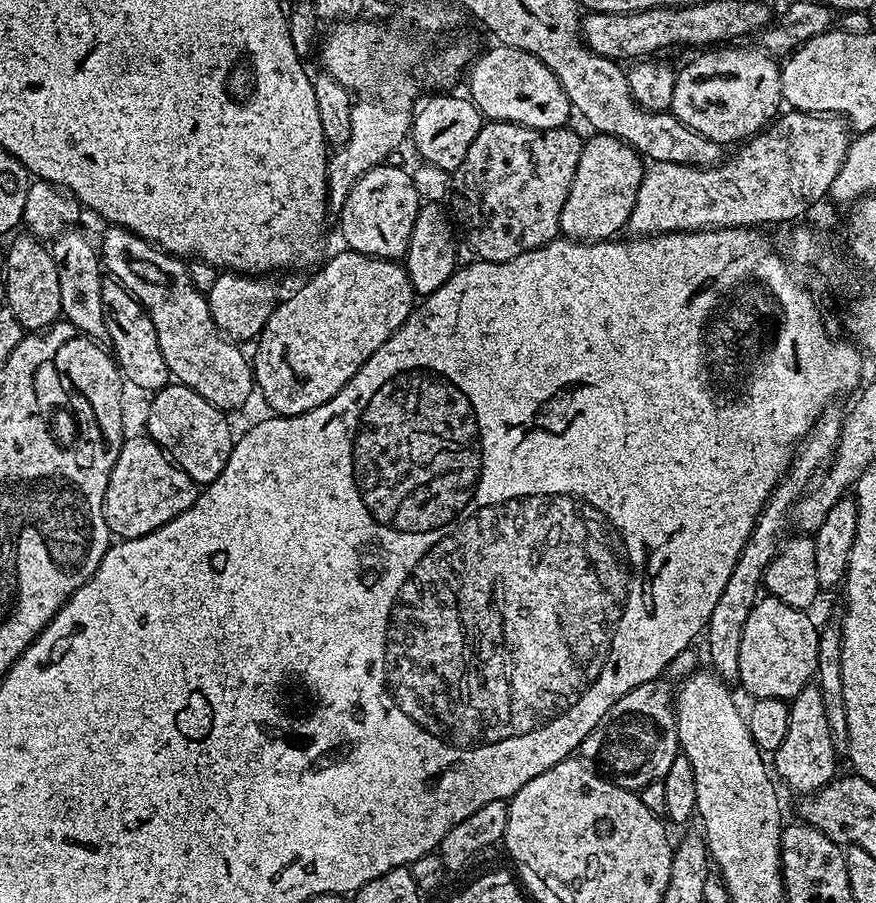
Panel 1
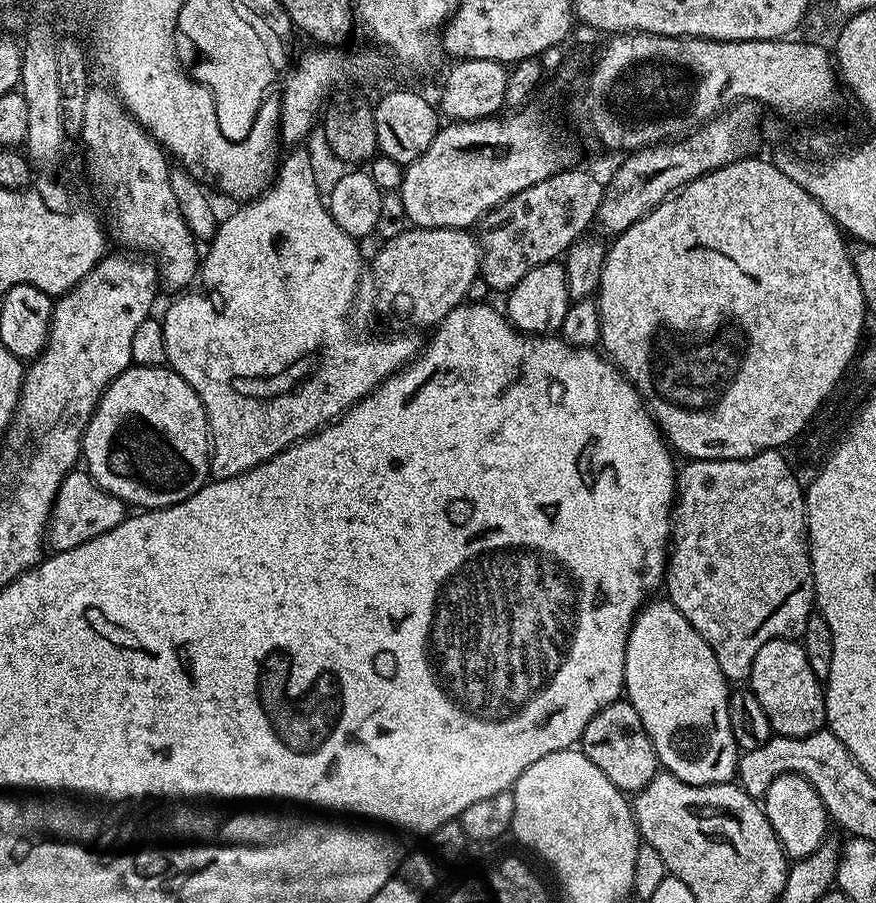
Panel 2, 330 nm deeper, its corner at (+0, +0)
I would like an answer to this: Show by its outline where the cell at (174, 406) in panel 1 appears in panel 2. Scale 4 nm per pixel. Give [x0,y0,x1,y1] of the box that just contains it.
[82,366,210,510]

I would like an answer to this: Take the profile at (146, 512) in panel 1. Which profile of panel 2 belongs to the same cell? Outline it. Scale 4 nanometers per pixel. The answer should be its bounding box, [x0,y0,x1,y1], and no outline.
[47,470,126,552]

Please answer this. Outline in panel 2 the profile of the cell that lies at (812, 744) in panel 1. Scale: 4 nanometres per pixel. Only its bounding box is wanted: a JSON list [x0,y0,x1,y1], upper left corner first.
[762,772,830,862]

